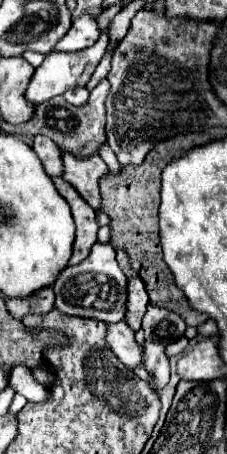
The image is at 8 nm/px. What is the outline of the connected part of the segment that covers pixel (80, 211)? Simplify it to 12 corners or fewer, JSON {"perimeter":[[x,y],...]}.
{"perimeter":[[53,178],[69,202],[77,238],[69,264],[83,262],[97,242],[97,214],[63,178]]}

